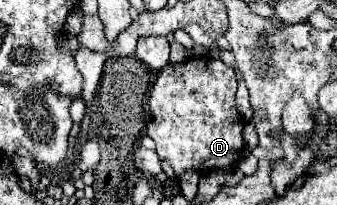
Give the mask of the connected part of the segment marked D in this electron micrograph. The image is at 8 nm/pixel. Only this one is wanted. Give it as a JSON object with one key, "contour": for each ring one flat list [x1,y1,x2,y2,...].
{"contour":[[196,57,182,63,168,63,160,73,150,93,150,119,146,123,148,137,156,143,160,161,166,161,174,169,174,179,180,179,186,171,220,171,226,173,244,153,244,121,236,109,236,77,234,69,220,59]]}

